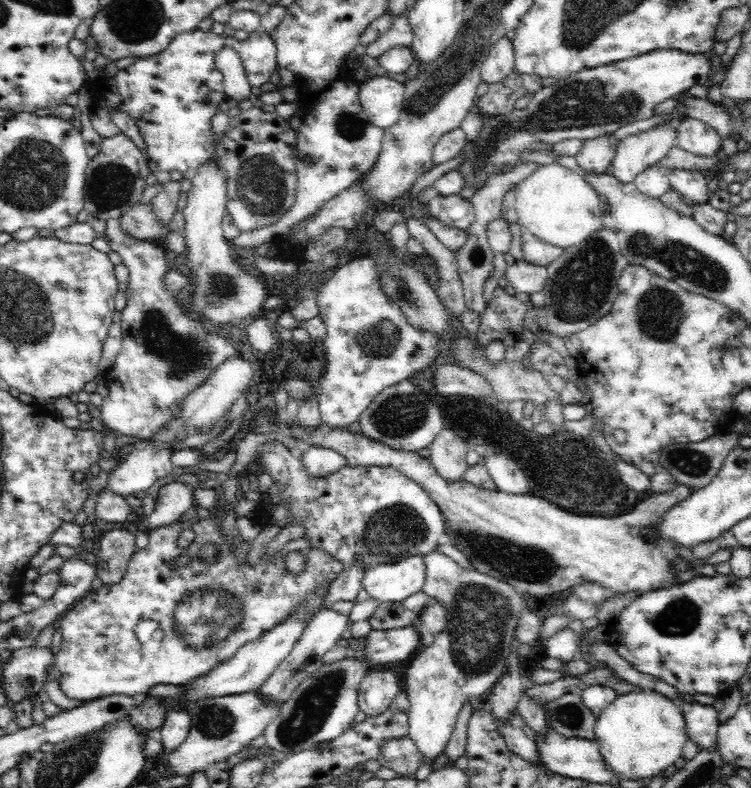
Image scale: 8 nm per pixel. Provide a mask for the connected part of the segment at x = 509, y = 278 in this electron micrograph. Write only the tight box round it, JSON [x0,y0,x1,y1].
[503,259,548,294]

